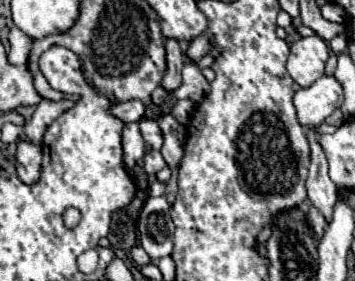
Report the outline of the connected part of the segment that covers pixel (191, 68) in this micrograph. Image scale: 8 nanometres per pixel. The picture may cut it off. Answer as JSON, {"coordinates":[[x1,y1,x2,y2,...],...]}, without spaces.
{"coordinates":[[188,59,184,69,182,69,182,85,180,85,180,89,176,89,174,93,169,95,166,103,161,105,160,111,163,114,170,113,172,105,178,99,190,99,194,103,200,103,206,97,209,90,210,85,202,74,201,69,198,69,198,65,194,61]]}

